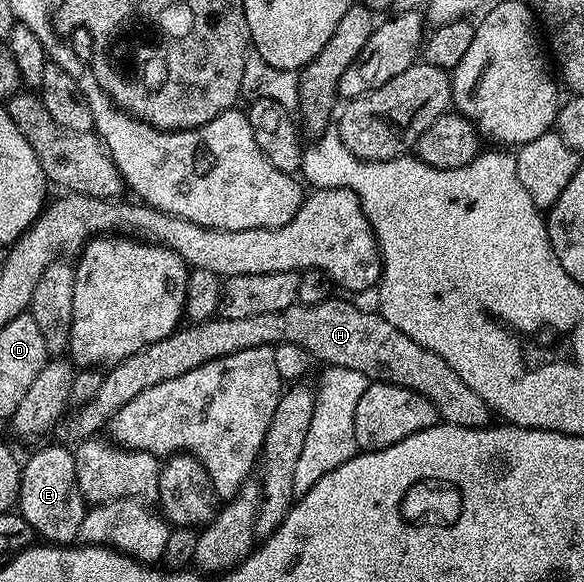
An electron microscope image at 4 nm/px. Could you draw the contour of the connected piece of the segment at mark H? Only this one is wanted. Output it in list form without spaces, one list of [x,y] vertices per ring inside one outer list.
[[[328,298],[319,304],[296,302],[280,312],[253,314],[253,318],[225,318],[216,315],[209,320],[188,323],[188,328],[180,327],[161,338],[161,342],[153,342],[137,350],[137,354],[129,354],[129,358],[110,365],[94,398],[78,405],[74,409],[75,413],[72,411],[62,421],[62,439],[71,446],[78,445],[80,440],[92,439],[98,433],[95,431],[98,428],[100,431],[113,414],[125,406],[125,402],[137,398],[137,394],[141,394],[141,390],[149,390],[149,386],[161,386],[161,382],[169,382],[169,378],[181,378],[181,374],[189,374],[189,370],[197,370],[197,366],[205,362],[213,362],[253,346],[277,344],[301,346],[301,350],[311,355],[312,361],[319,363],[320,360],[320,365],[357,370],[365,374],[368,381],[413,390],[433,405],[438,419],[444,424],[466,428],[488,427],[487,403],[473,394],[473,390],[469,390],[461,378],[457,378],[457,374],[443,358],[437,358],[437,354],[413,342],[413,338],[401,334],[401,330],[397,330],[397,326],[392,326],[390,322],[385,322],[378,311],[366,312],[347,300],[335,299]]]

